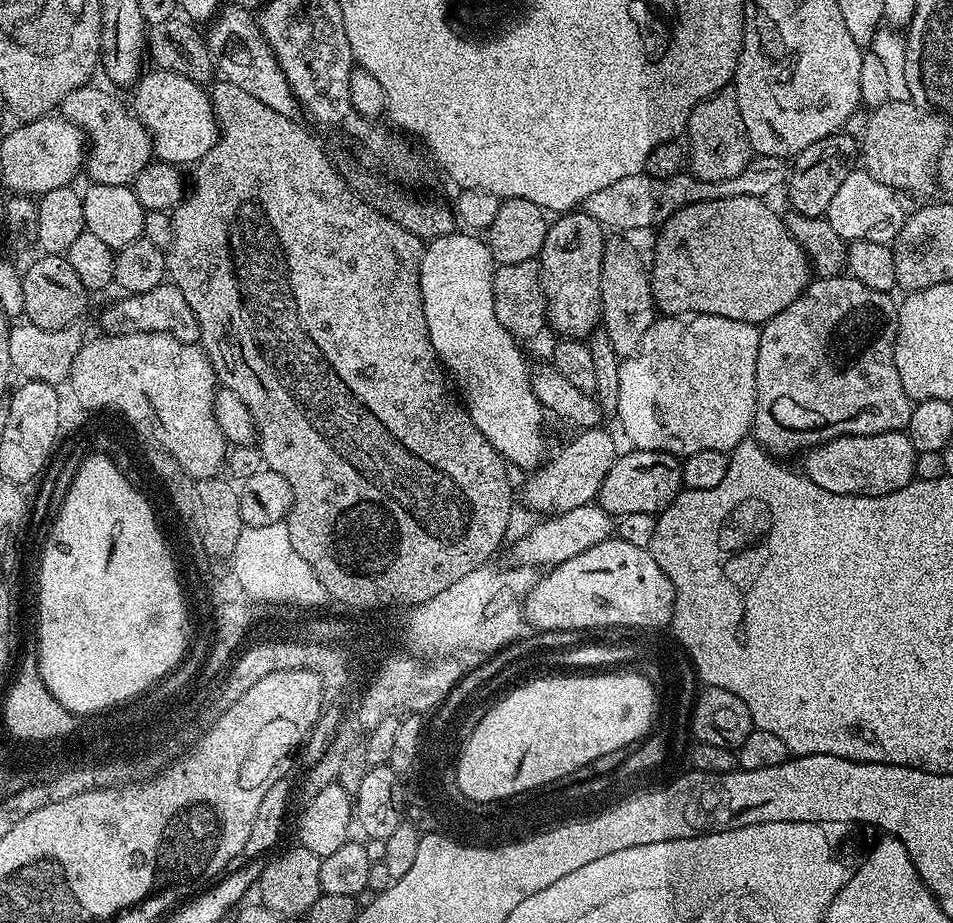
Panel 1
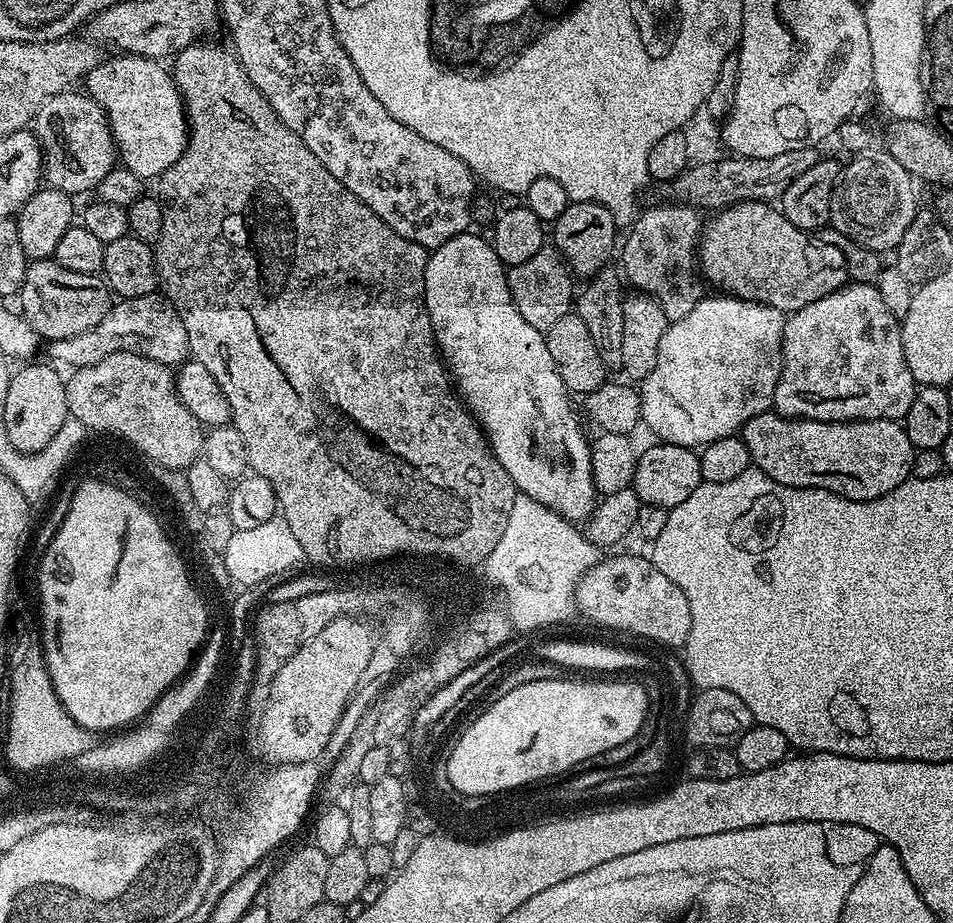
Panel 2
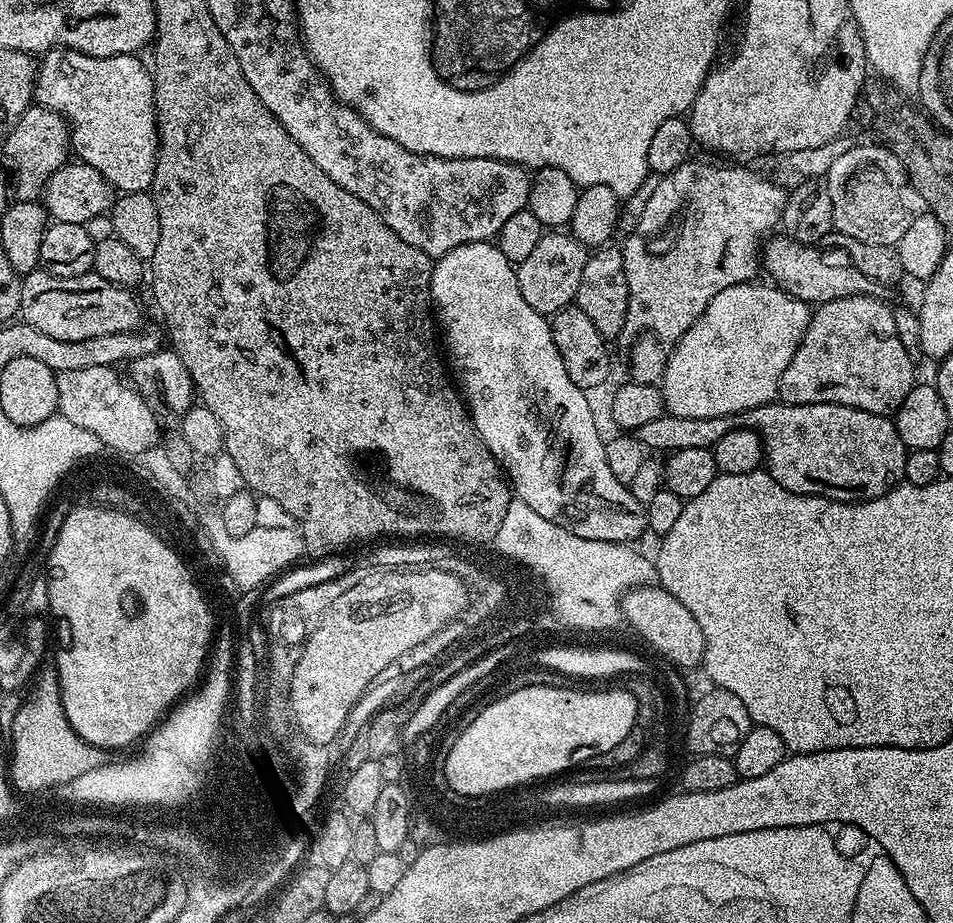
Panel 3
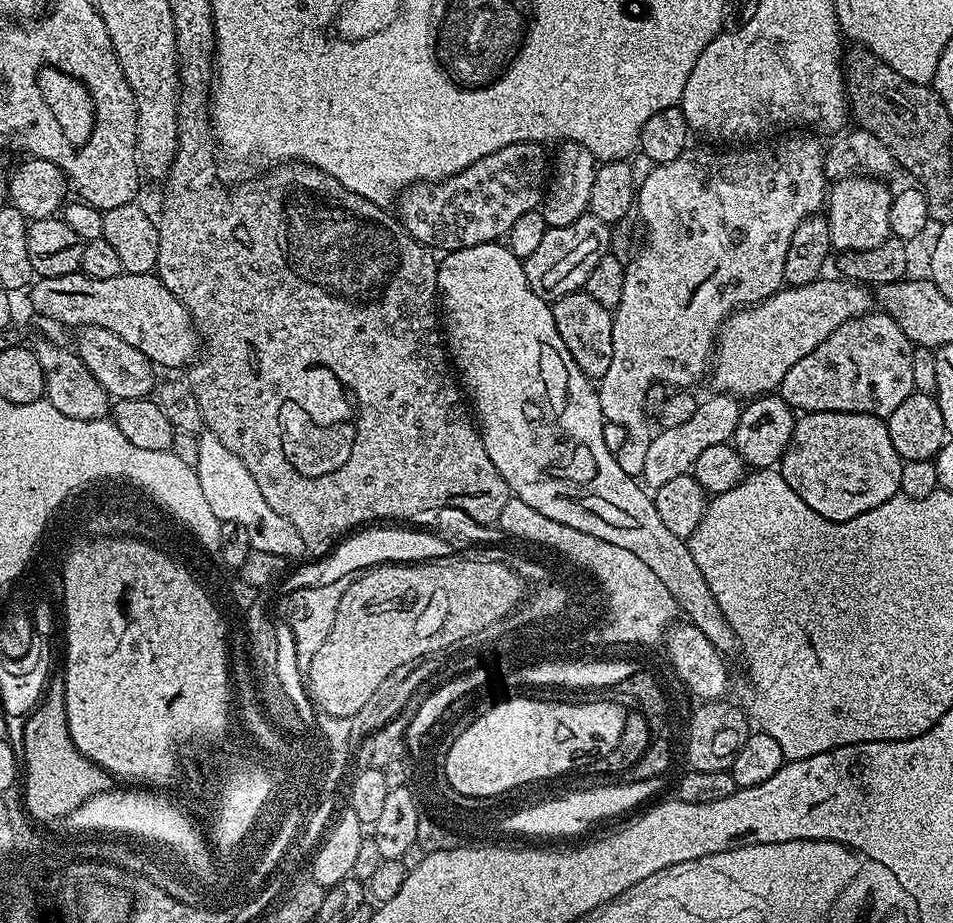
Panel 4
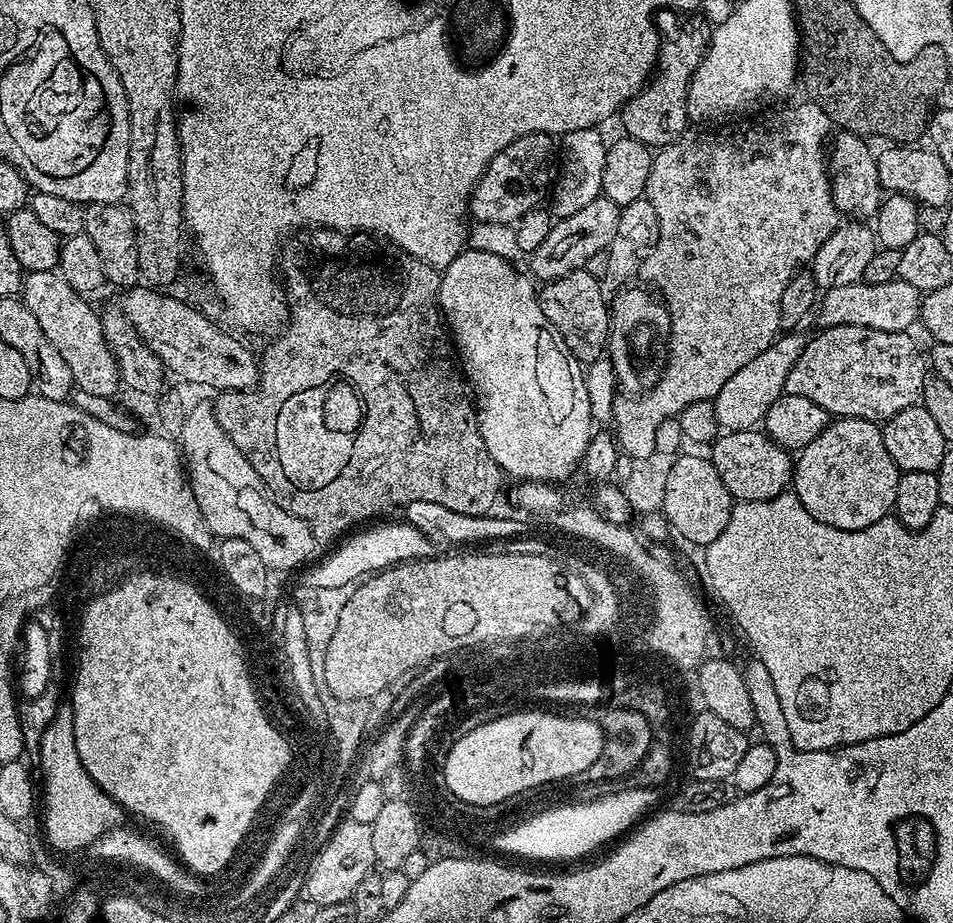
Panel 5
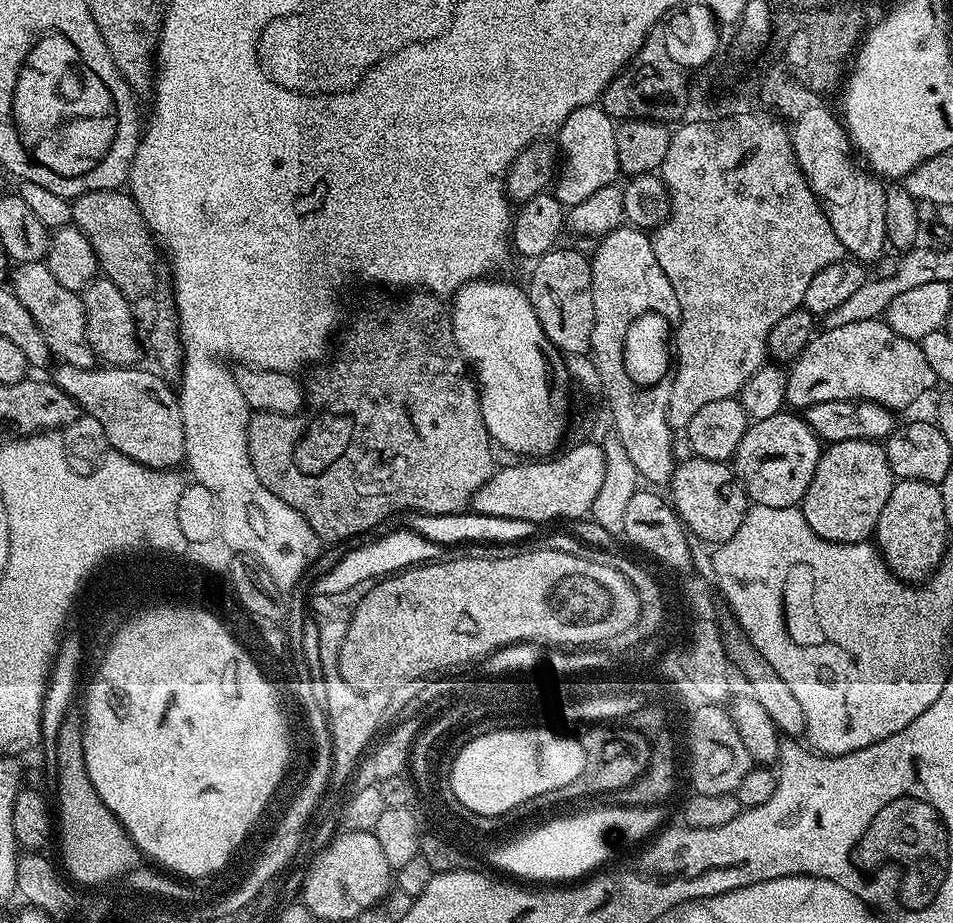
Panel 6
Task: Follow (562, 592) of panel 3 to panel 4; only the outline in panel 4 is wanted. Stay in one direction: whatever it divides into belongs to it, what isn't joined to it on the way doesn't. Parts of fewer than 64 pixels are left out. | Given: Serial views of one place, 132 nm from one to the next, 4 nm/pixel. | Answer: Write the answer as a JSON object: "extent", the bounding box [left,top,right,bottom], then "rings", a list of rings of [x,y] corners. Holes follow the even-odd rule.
{"extent":[497,495,678,640],"rings":[[[513,495],[503,506],[497,525],[504,534],[506,532],[514,536],[516,540],[528,540],[535,545],[558,546],[560,550],[565,550],[565,553],[576,558],[582,567],[589,569],[594,578],[604,581],[606,592],[610,596],[610,612],[612,612],[606,638],[652,640],[658,636],[658,632],[666,632],[677,619],[678,605],[670,590],[666,589],[666,584],[642,558],[635,557],[630,550],[555,522]]]}

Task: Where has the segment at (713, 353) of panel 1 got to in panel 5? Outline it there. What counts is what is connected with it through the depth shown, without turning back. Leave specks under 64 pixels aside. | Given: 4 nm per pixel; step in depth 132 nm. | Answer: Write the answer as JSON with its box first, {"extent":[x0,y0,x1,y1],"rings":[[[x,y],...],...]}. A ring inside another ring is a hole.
{"extent":[818,278,922,332],"rings":[[[899,278],[881,284],[851,284],[850,286],[838,286],[827,289],[818,300],[818,316],[820,312],[821,325],[824,328],[833,328],[839,324],[850,326],[866,326],[883,332],[908,332],[911,324],[914,325],[920,318],[920,302],[922,294],[913,284]]]}

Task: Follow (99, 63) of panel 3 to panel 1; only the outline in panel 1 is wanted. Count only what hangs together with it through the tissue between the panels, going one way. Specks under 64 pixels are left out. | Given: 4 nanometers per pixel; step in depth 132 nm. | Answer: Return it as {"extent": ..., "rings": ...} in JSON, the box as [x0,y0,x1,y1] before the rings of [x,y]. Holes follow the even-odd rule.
{"extent":[130,70,220,165],"rings":[[[161,70],[145,71],[131,89],[130,107],[148,127],[152,151],[161,164],[195,165],[214,146],[220,126],[212,109],[212,97],[201,85],[182,74]]]}

